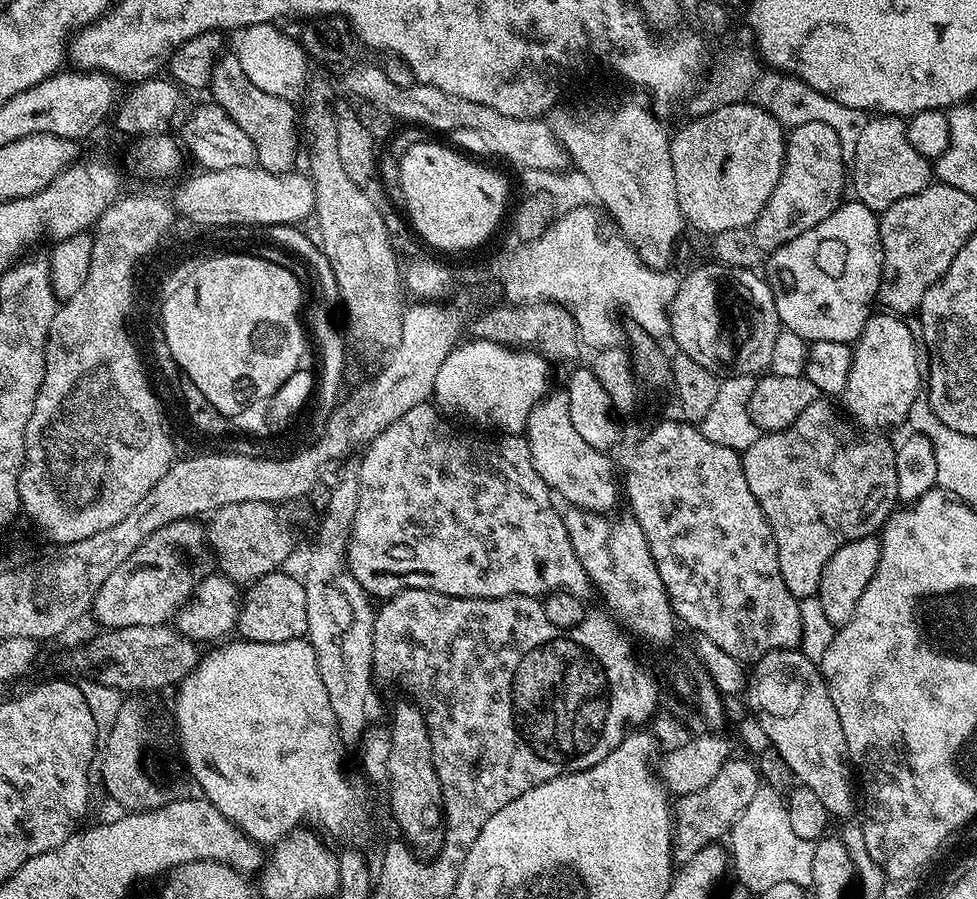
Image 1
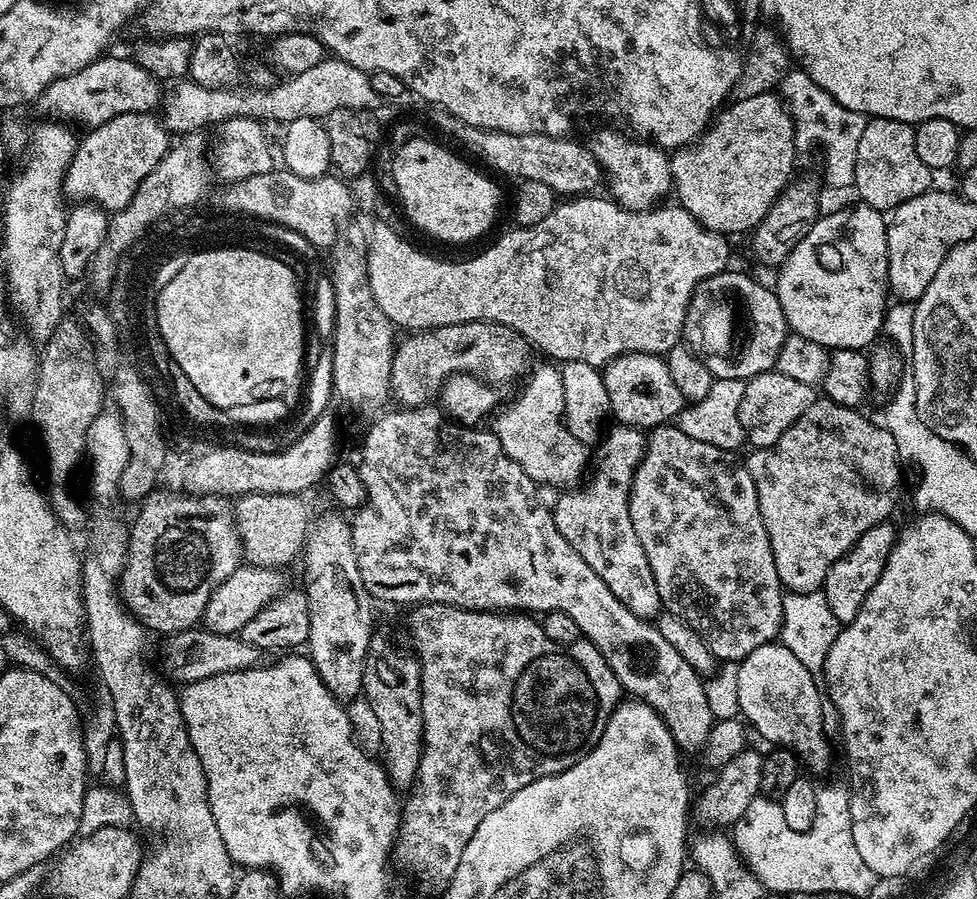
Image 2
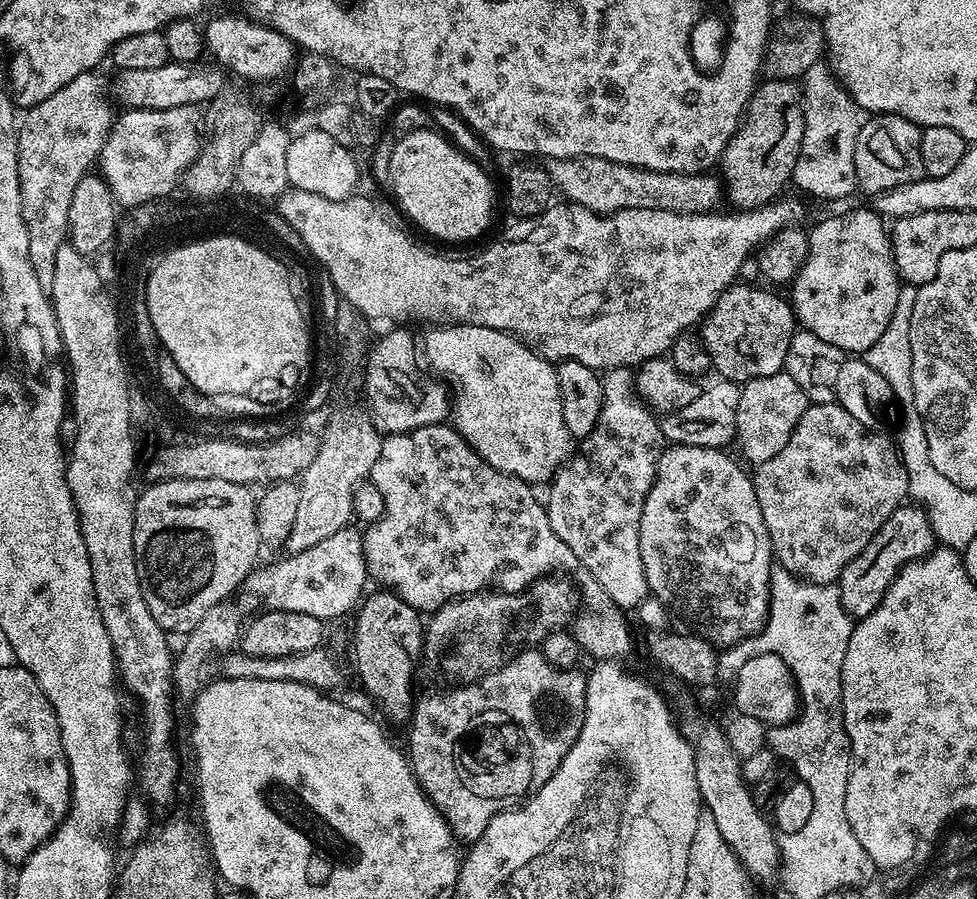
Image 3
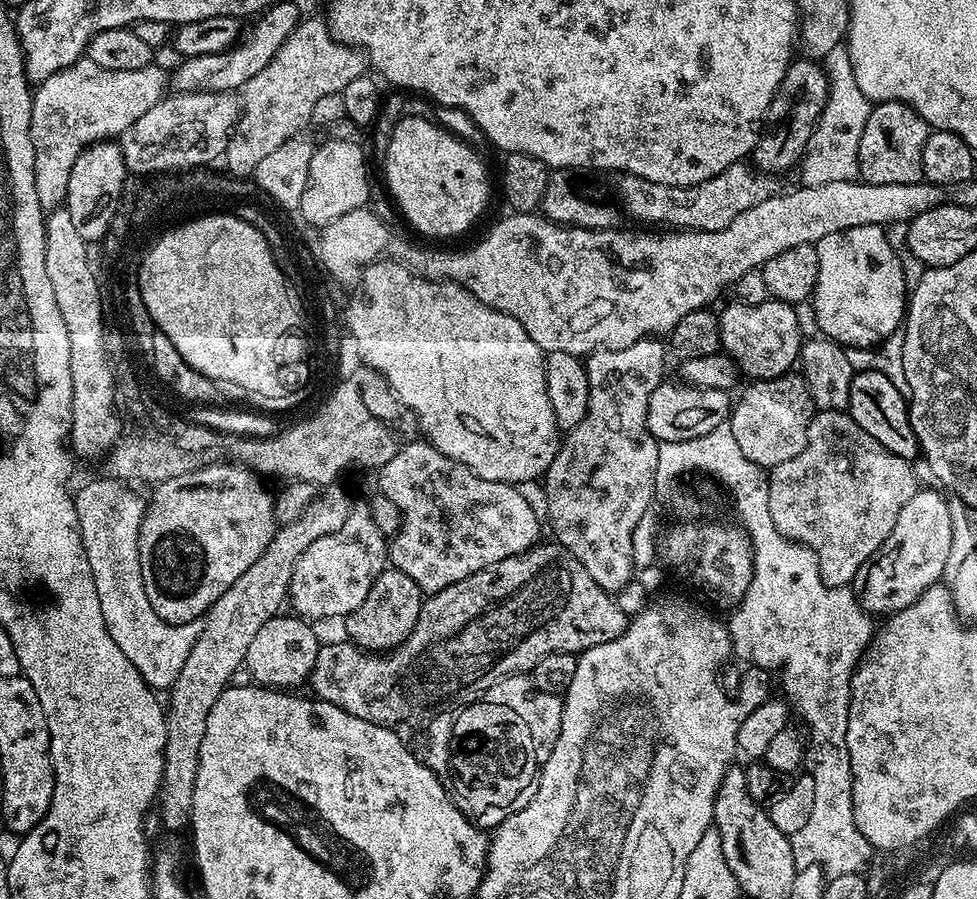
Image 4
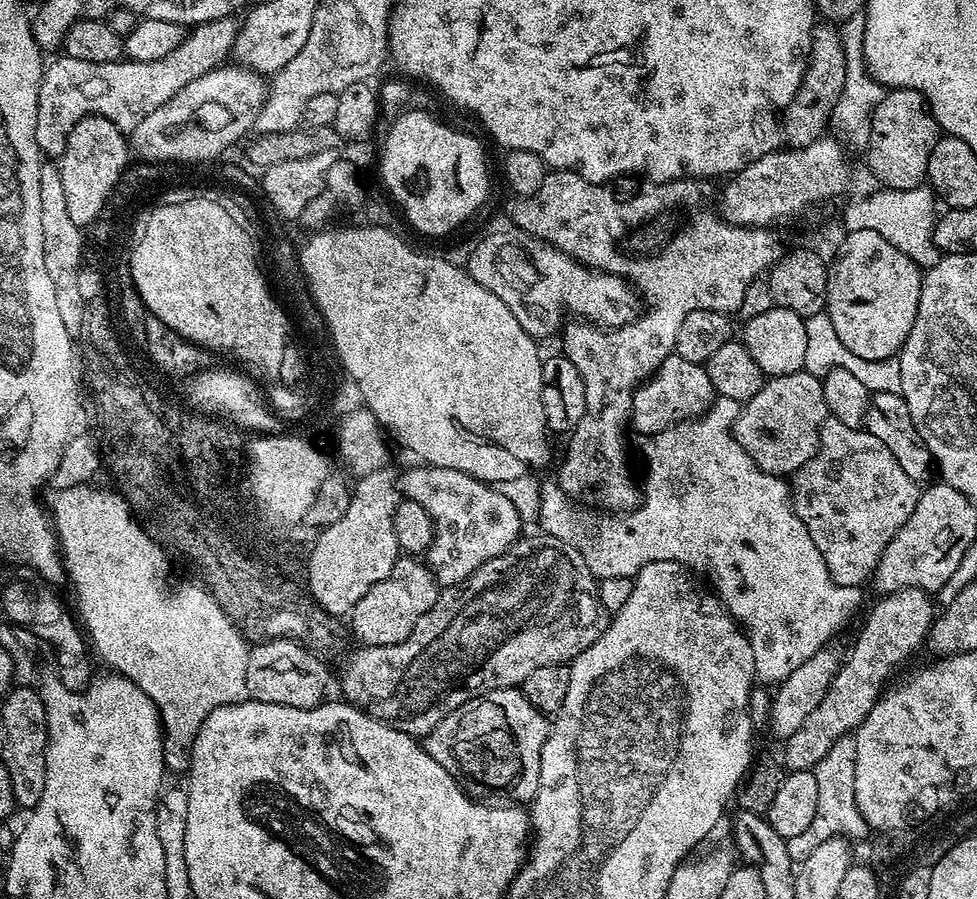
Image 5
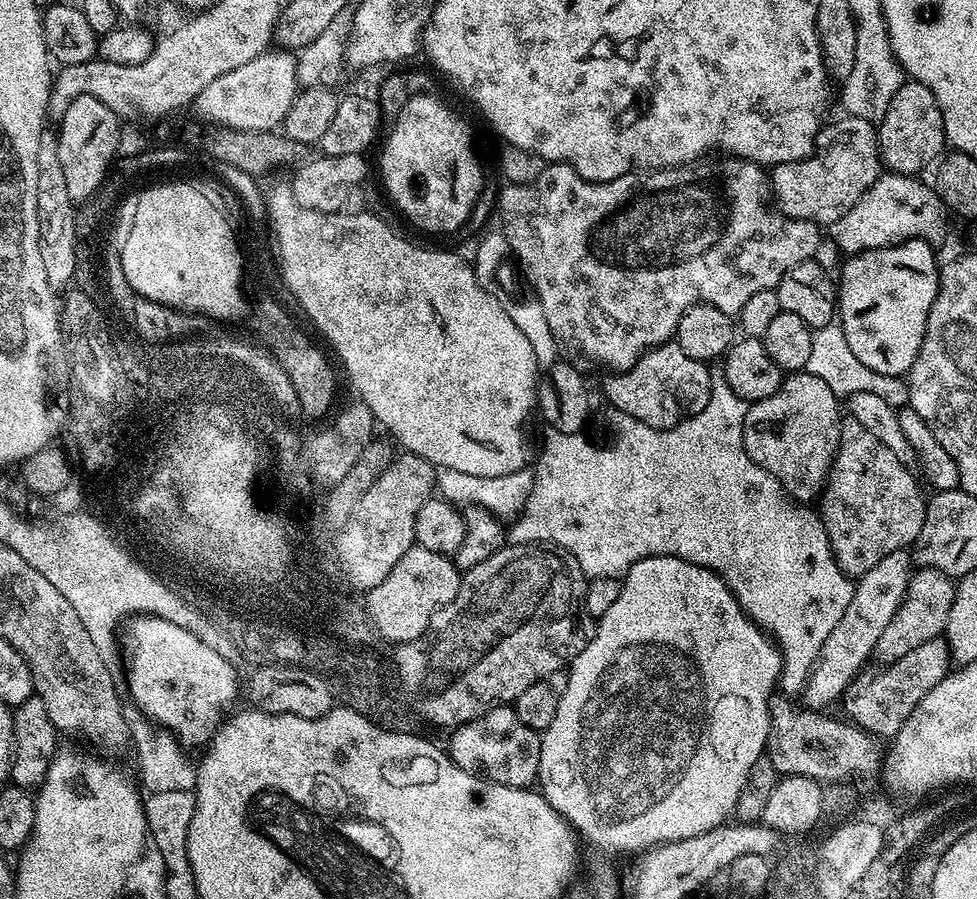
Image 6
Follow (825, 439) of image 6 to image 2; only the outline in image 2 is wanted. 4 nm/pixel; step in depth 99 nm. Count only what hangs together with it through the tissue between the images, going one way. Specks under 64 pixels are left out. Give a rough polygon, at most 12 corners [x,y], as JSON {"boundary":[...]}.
{"boundary":[[775,370],[744,385],[747,443],[768,448],[806,414],[813,385]]}

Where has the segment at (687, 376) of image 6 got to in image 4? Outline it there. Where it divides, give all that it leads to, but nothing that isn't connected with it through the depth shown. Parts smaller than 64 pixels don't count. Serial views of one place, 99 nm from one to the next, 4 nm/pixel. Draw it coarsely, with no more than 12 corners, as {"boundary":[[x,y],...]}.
{"boundary":[[662,383],[646,426],[658,442],[702,438],[729,419],[729,393]]}

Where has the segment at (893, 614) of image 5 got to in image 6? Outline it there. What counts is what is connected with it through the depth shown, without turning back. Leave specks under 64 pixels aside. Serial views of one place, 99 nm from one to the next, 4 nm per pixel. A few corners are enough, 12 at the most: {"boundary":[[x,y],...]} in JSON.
{"boundary":[[917,571],[878,637],[881,665],[947,629],[953,577]]}

